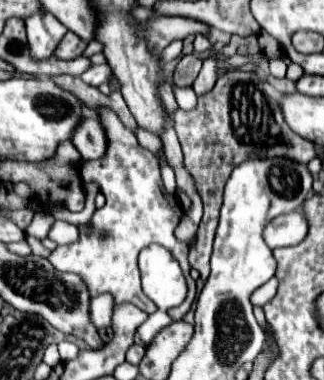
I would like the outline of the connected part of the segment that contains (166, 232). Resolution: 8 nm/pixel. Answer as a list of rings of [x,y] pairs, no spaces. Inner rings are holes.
[[[100,107],[98,119],[102,121],[102,127],[106,127],[106,141],[110,141],[110,145],[106,147],[106,157],[84,163],[82,181],[100,183],[100,191],[106,197],[106,205],[102,209],[96,209],[96,213],[92,215],[92,221],[88,223],[92,225],[92,233],[86,233],[88,225],[80,225],[80,239],[72,245],[56,247],[50,253],[48,261],[58,271],[78,273],[86,281],[92,297],[100,293],[112,293],[116,303],[134,303],[142,311],[154,313],[158,307],[144,295],[140,287],[138,253],[150,243],[160,243],[176,257],[188,281],[186,301],[174,309],[168,309],[168,315],[175,321],[180,321],[186,311],[190,311],[192,301],[196,297],[196,281],[190,277],[188,265],[188,247],[178,243],[174,237],[174,229],[180,223],[182,211],[164,191],[156,155],[138,145],[134,133],[122,125],[122,121],[112,109]],[[102,233],[106,233],[106,237],[102,237]]]

